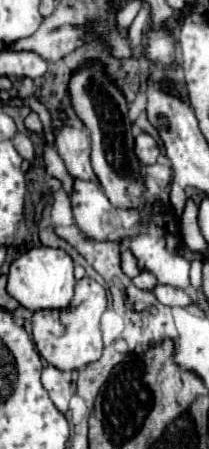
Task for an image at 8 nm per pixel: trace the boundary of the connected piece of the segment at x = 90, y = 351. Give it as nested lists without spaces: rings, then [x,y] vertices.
[[[84,276],[76,282],[72,304],[64,310],[40,310],[32,316],[32,340],[40,356],[62,372],[80,370],[102,356],[100,316],[106,310],[106,290],[92,278]]]

